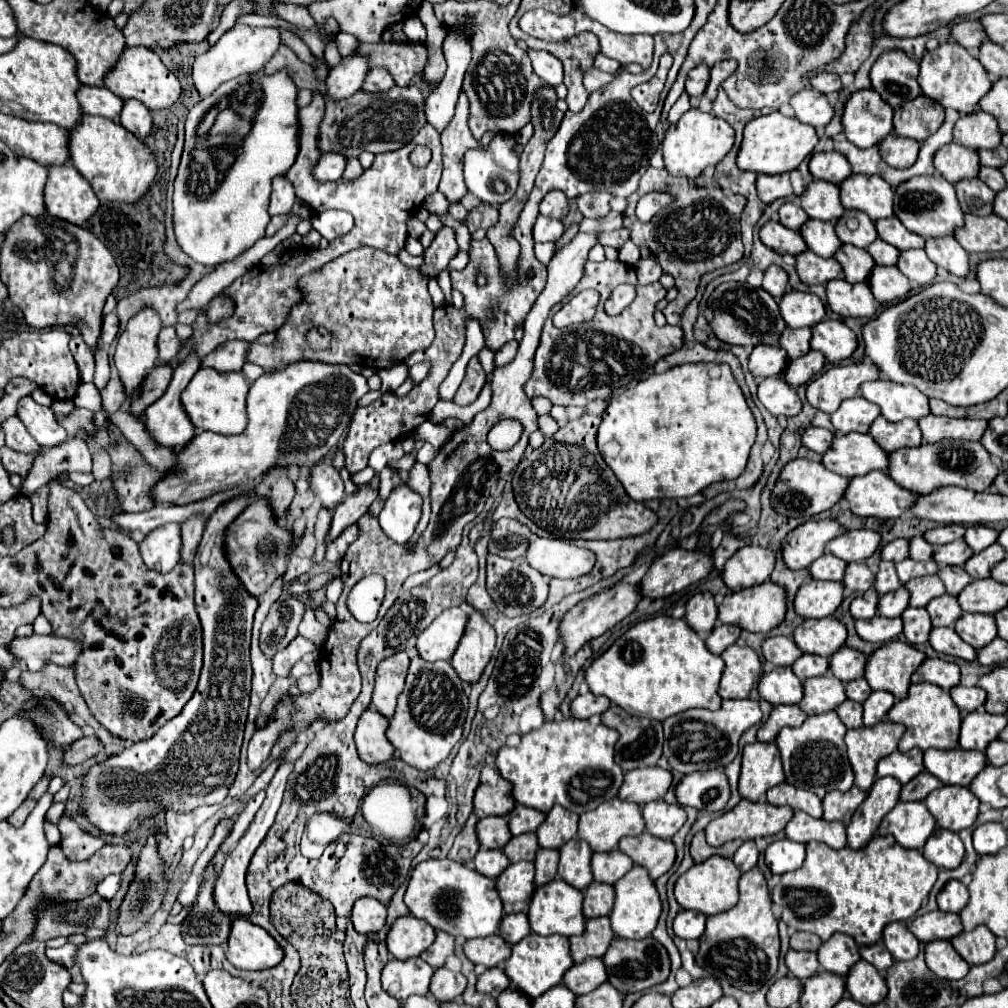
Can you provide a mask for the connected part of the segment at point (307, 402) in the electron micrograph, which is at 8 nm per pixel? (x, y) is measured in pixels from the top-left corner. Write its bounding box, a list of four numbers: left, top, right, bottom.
[153,360,367,504]

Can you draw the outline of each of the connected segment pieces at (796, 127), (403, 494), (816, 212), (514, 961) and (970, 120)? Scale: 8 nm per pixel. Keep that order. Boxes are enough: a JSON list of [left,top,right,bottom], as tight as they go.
[[737,112,819,174],[379,484,423,544],[801,180,843,222],[505,934,575,998],[953,112,1001,150]]

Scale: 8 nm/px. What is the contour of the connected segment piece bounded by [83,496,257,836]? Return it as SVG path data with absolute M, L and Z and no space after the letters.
M235 498L223 506L211 516L211 520L205 524L203 540L197 548L195 556L195 604L197 614L201 618L203 626L203 670L197 684L195 694L183 706L183 710L171 718L163 728L157 730L157 734L149 740L133 744L133 748L125 748L119 754L113 754L109 760L95 764L91 772L85 776L83 784L83 810L89 822L93 822L97 828L109 832L109 834L127 834L129 830L137 830L139 824L151 816L157 810L173 808L175 812L189 812L203 804L219 804L225 800L229 786L235 780L237 766L239 766L239 750L243 740L243 728L247 720L247 708L249 708L249 692L251 692L251 662L249 662L249 642L251 642L251 624L253 614L257 610L257 598L249 596L245 588L241 586L239 578L233 574L225 550L223 550L223 538L225 530L235 520L237 514L251 502L249 498Z

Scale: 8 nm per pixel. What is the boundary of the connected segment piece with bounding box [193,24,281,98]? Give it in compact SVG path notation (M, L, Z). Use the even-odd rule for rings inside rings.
M235 24L229 32L225 32L215 46L211 46L205 54L197 56L193 64L193 82L201 94L201 98L207 98L213 90L217 90L219 84L237 78L239 74L251 74L259 72L271 56L277 52L281 44L281 32L279 28L255 28L245 24Z

